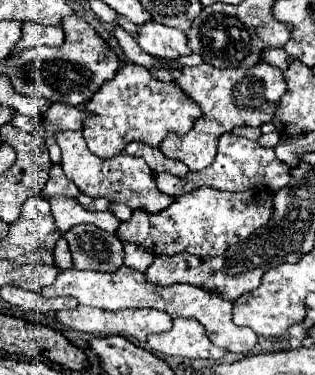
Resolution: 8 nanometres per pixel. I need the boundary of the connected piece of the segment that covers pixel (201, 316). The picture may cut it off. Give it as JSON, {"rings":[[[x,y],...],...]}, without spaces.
{"rings":[[[120,266],[116,272],[108,274],[108,272],[92,272],[92,270],[76,270],[76,268],[68,268],[68,270],[60,270],[56,276],[56,282],[52,286],[46,286],[42,290],[42,294],[46,298],[54,298],[54,296],[72,296],[76,298],[80,304],[84,306],[96,306],[102,310],[122,310],[122,308],[156,308],[162,312],[168,312],[172,318],[194,318],[200,324],[204,324],[208,338],[228,350],[228,352],[236,352],[236,354],[250,354],[254,350],[254,346],[258,344],[258,336],[250,330],[250,328],[242,328],[236,326],[232,322],[232,302],[214,296],[212,292],[206,292],[202,288],[190,286],[190,284],[172,284],[166,288],[158,288],[152,286],[144,280],[144,274],[138,270],[132,270],[128,266]]]}

